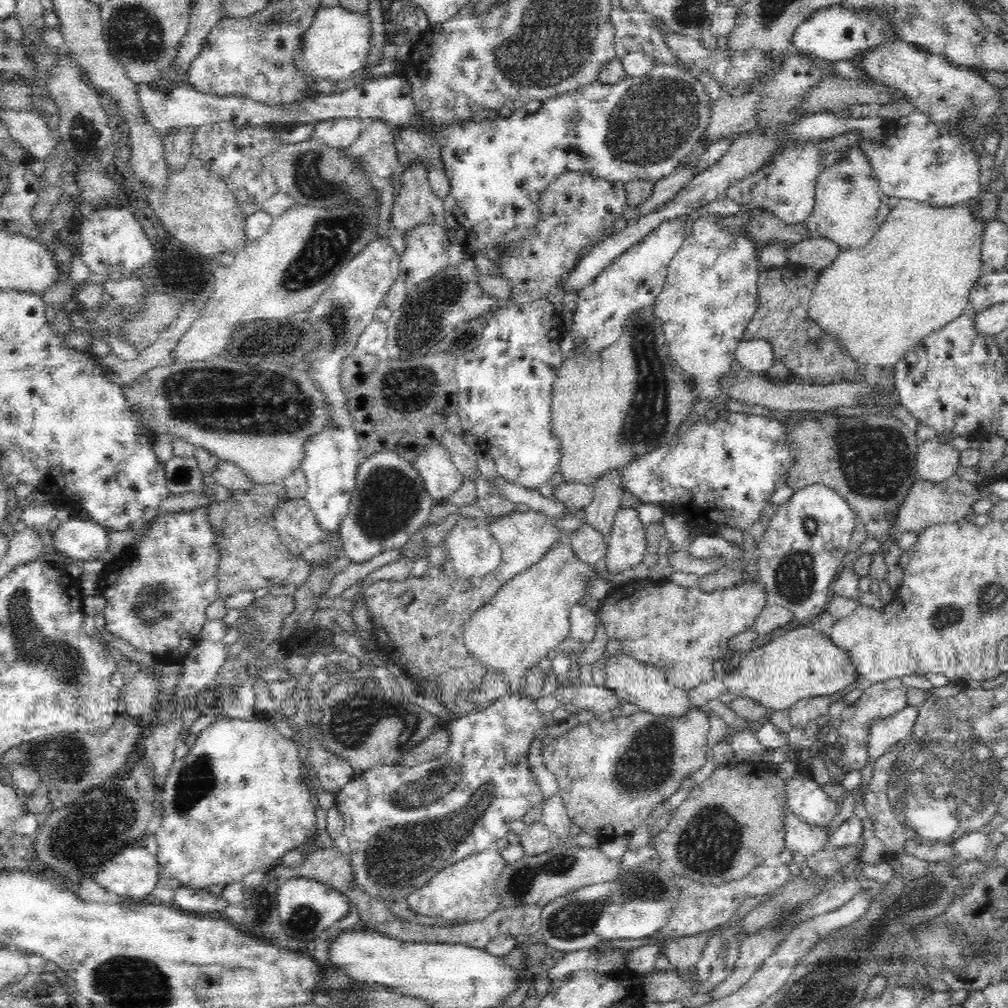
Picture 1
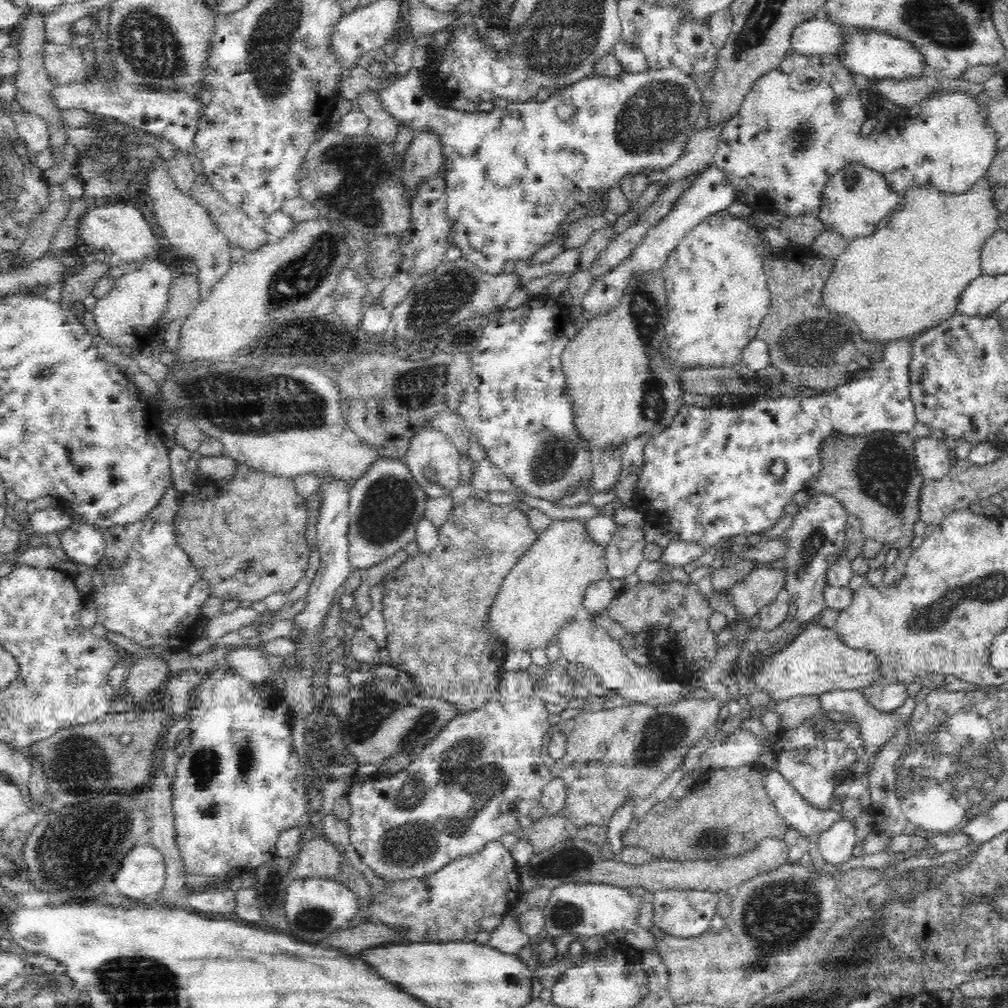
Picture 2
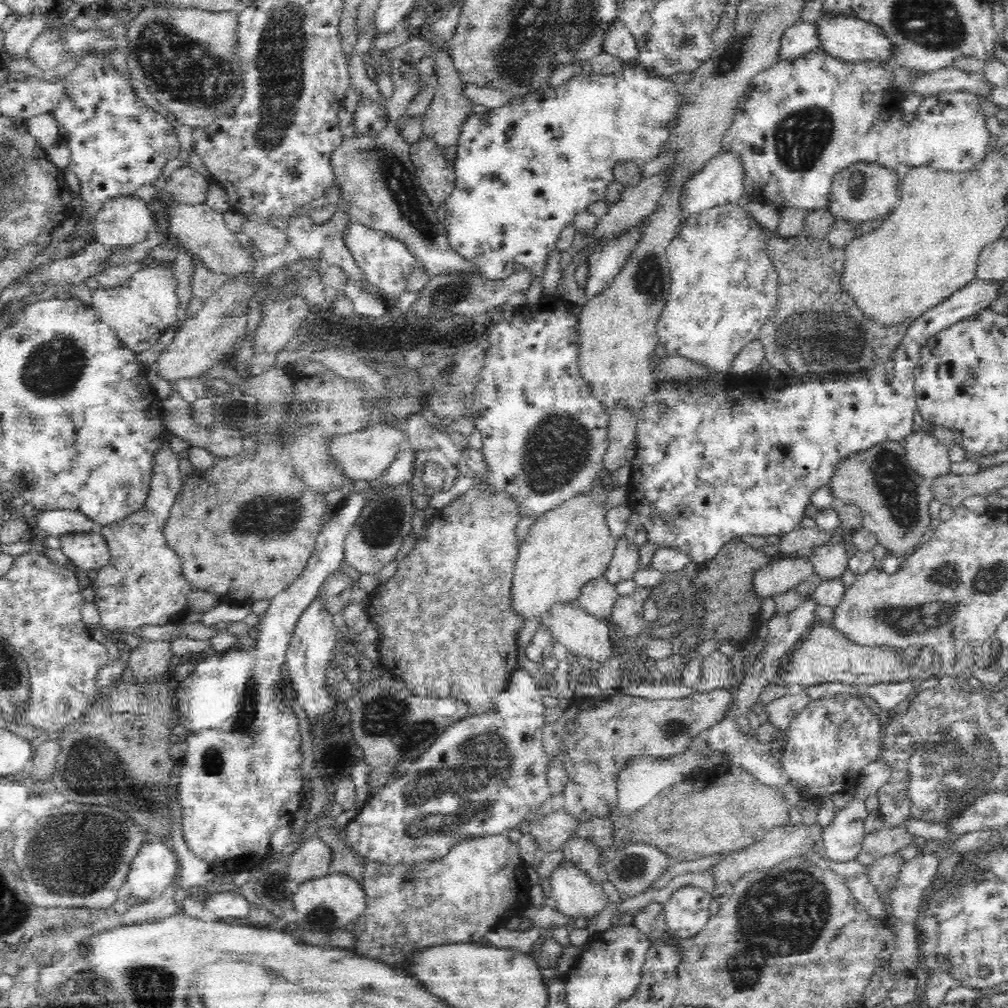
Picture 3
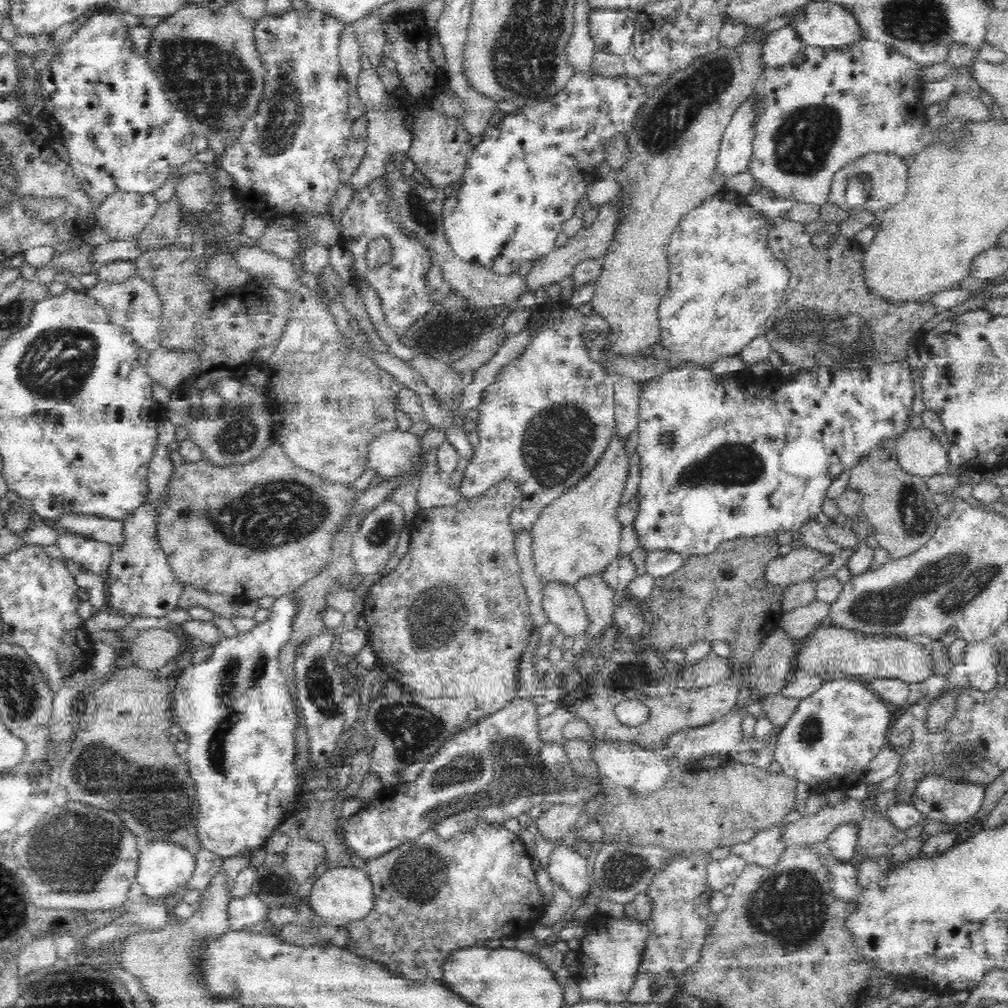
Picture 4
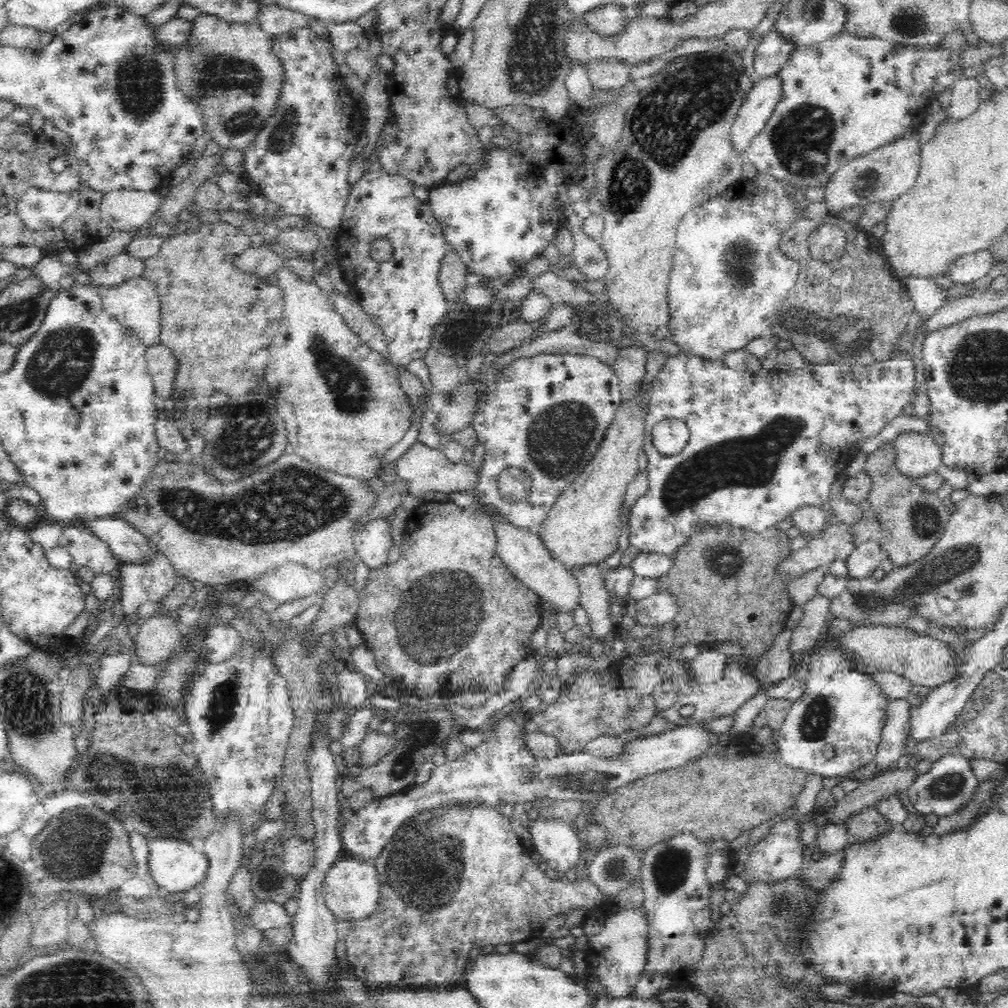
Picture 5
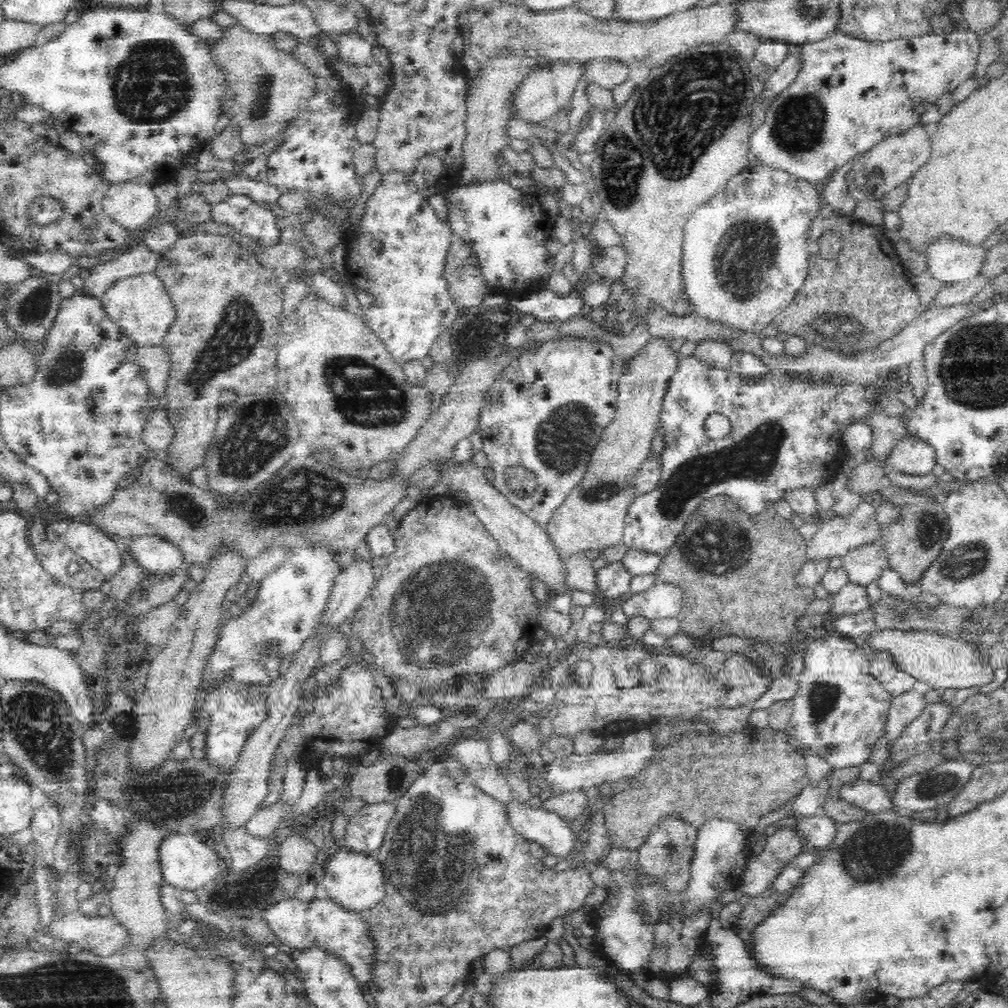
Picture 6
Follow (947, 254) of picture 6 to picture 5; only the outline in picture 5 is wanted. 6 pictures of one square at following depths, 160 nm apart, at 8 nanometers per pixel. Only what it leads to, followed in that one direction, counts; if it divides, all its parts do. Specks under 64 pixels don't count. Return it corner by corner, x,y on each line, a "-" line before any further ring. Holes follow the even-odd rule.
979,250
956,257
947,264
945,275
952,282
969,285
976,279
988,274
988,271
995,265
993,254
988,250

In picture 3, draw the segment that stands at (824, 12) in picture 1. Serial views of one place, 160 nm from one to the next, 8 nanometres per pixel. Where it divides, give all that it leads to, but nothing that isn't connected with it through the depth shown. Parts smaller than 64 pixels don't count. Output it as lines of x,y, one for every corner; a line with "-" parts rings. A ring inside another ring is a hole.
798,21
784,29
777,56
779,60
796,60
818,46
817,23

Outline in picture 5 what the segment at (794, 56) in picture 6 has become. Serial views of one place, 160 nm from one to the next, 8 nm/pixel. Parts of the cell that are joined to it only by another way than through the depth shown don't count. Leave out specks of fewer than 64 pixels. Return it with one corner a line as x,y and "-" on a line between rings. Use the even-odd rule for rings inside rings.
777,74
764,77
748,93
730,132
735,152
744,152
752,139
765,127
782,98
782,89
783,80

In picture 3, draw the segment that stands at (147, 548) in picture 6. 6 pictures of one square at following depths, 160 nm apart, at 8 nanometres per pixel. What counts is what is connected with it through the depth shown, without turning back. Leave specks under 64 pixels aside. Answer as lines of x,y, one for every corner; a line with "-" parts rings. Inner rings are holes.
75,510
39,512
33,525
34,530
41,530
48,535
59,537
76,532
100,532
105,528
102,523

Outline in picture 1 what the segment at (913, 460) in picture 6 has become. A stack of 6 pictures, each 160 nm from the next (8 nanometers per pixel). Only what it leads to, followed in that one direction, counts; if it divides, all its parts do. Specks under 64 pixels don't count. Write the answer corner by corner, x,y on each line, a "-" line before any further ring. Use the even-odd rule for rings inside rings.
937,438
921,440
917,448
916,467
920,480
940,482
956,472
960,452
947,442
942,444

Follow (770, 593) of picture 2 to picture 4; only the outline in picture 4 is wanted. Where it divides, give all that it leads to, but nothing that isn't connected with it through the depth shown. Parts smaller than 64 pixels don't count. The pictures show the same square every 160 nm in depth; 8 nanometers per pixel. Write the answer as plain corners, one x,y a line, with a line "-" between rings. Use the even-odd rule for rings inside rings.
797,545
790,553
768,564
766,579
774,585
787,587
809,579
834,560
835,554
827,554
814,547

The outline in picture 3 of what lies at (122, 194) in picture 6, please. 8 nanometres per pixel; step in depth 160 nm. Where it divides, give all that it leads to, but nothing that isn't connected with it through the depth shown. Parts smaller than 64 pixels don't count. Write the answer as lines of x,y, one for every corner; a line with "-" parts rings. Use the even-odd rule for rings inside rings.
117,196
108,199
90,231
94,240
111,247
143,241
155,218
142,198

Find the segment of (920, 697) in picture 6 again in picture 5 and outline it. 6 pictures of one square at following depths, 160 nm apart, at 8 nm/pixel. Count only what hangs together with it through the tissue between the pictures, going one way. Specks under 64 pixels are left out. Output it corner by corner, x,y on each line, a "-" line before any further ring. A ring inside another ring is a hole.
905,699
889,700
886,710
885,723
881,732
881,741
878,746
877,755
874,760
878,772
888,770
896,765
897,760
904,755
906,740
910,727
912,704

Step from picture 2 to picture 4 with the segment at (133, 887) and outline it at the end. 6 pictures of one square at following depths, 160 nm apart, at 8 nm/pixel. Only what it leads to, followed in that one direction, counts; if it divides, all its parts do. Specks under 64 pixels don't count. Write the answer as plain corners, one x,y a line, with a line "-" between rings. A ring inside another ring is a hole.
156,841
139,850
136,882
142,886
144,895
164,899
179,888
185,888
188,880
194,876
194,870
196,870
196,857
184,845
170,841

